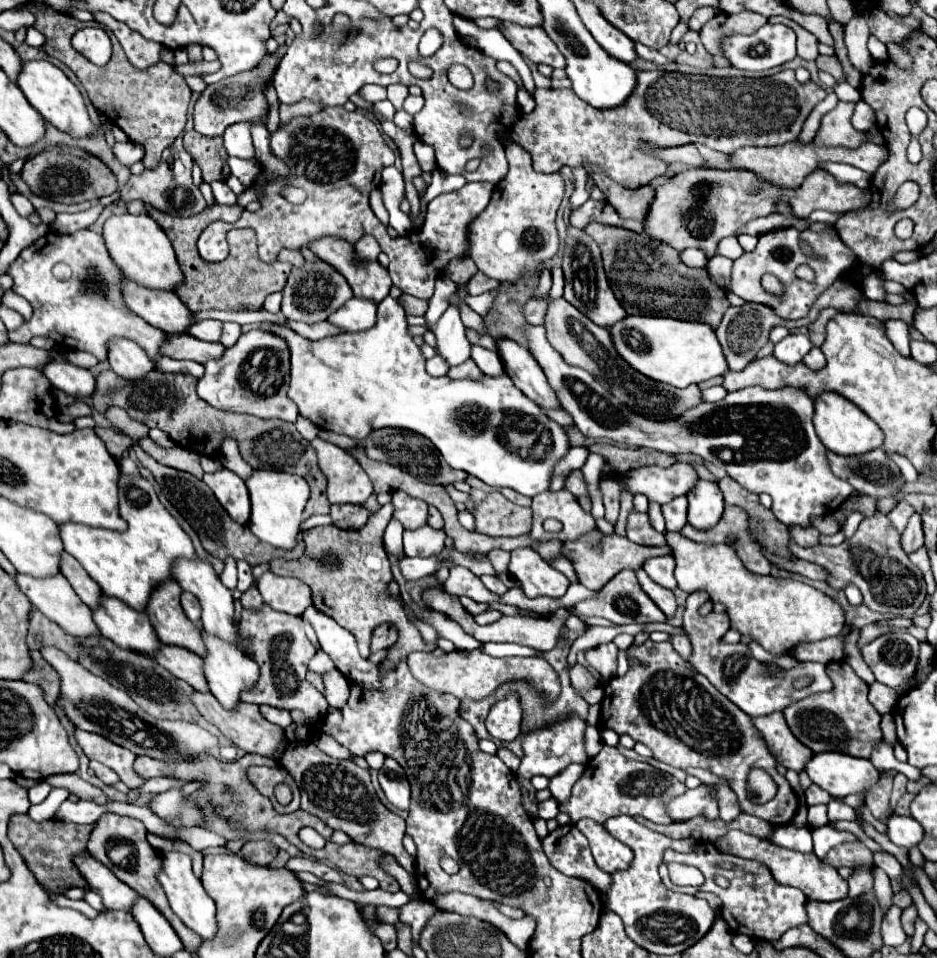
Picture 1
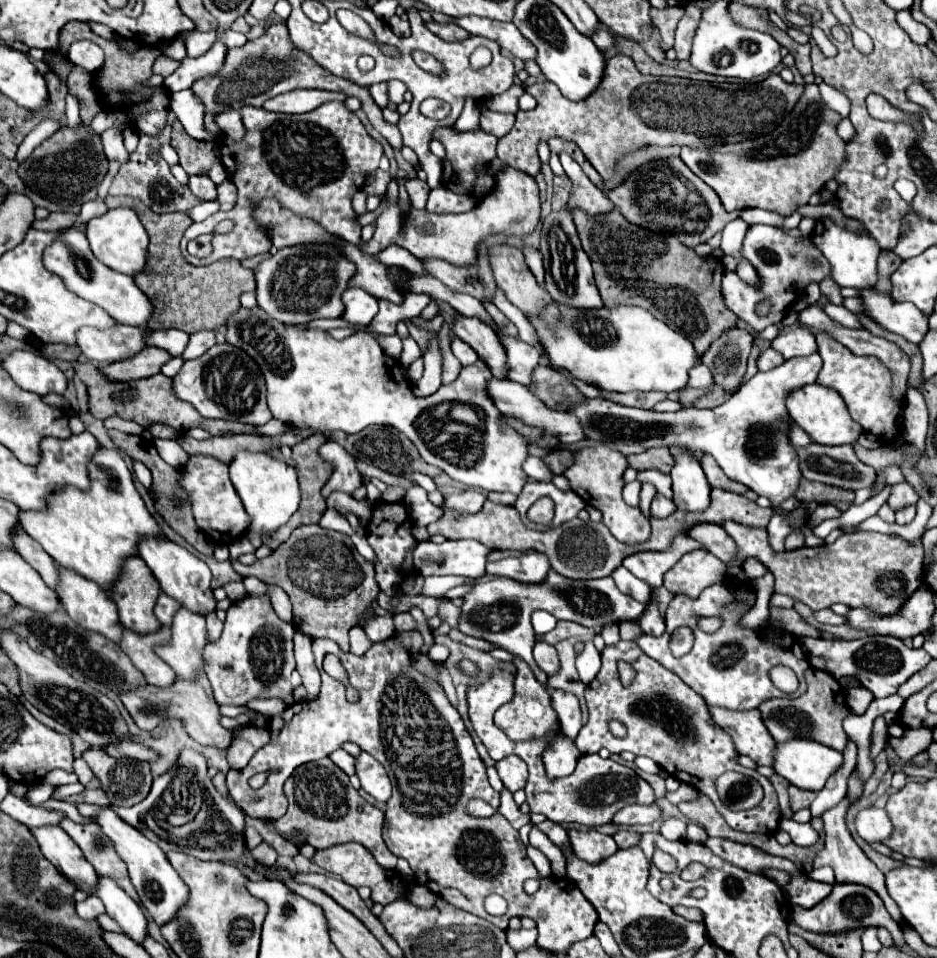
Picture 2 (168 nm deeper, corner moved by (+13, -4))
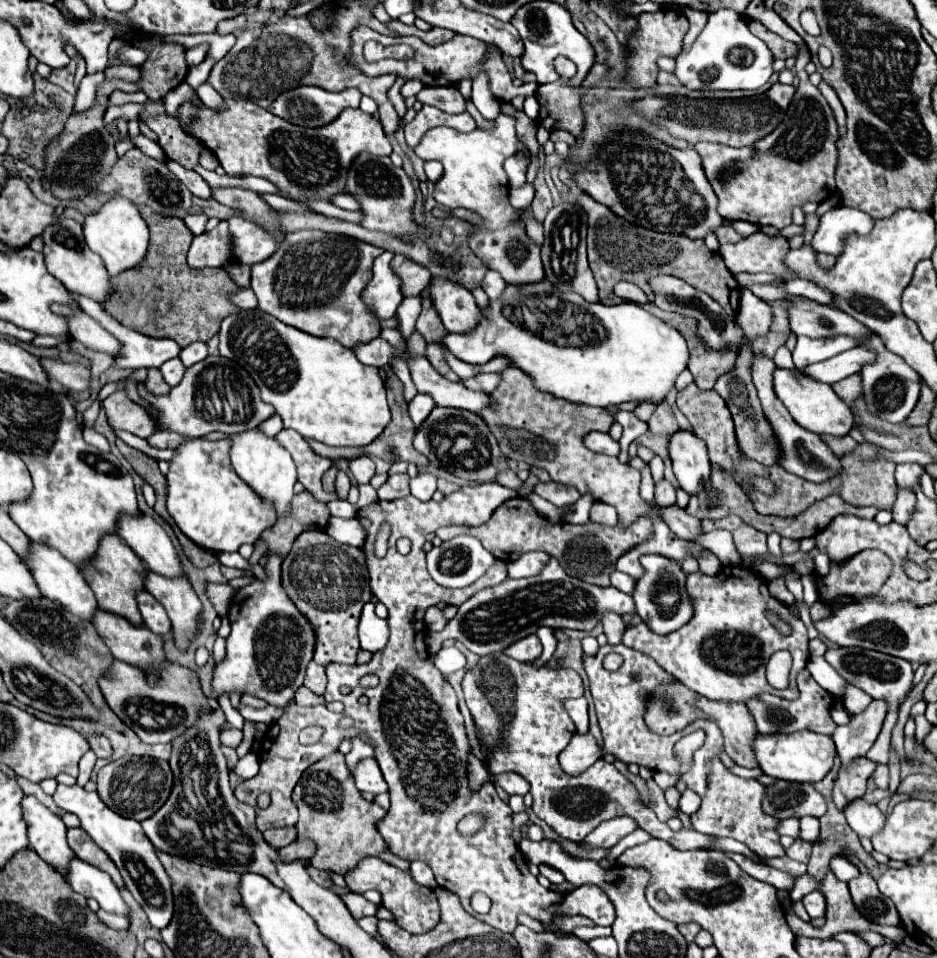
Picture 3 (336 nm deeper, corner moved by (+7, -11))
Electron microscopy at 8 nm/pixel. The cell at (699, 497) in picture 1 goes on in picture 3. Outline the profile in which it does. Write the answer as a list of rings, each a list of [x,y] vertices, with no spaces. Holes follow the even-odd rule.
[[[677,430],[669,438],[669,456],[673,460],[673,472],[679,486],[687,494],[701,492],[711,474],[707,446],[703,440],[689,430]]]

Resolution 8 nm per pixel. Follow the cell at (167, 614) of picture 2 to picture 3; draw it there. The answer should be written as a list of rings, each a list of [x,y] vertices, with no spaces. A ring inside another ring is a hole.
[[[139,592],[137,594],[137,606],[139,606],[139,612],[143,616],[143,622],[145,626],[155,632],[155,634],[165,634],[171,630],[171,622],[167,618],[167,612],[165,608],[149,594],[149,592]]]

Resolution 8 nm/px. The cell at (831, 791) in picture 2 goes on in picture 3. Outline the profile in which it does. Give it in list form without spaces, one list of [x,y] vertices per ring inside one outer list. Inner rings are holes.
[[[873,700],[861,714],[851,716],[849,724],[835,728],[833,742],[843,764],[847,764],[847,760],[867,754],[867,750],[875,744],[881,732],[887,710],[889,706],[885,700]]]

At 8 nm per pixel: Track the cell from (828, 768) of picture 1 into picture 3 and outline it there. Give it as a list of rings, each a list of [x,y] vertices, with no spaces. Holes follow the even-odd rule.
[[[801,730],[793,734],[757,734],[751,746],[759,768],[763,774],[777,780],[791,782],[817,782],[827,776],[835,760],[835,744],[829,736],[815,734],[811,730]]]

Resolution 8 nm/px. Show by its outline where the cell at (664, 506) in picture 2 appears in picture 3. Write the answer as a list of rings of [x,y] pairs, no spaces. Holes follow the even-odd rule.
[[[659,480],[655,484],[655,500],[659,506],[671,506],[675,504],[675,486],[669,480]]]

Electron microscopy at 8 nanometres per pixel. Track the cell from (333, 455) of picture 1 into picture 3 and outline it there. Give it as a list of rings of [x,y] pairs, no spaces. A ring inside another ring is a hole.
[[[359,456],[355,460],[351,460],[349,464],[349,470],[353,472],[353,478],[357,480],[357,484],[367,484],[373,474],[375,474],[375,462],[369,458],[369,456]]]

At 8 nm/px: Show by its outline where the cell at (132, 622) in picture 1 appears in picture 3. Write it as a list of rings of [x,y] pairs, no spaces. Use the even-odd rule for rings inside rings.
[[[33,542],[33,544],[29,544],[29,554],[23,560],[23,564],[33,574],[33,580],[37,582],[43,596],[47,596],[49,600],[55,600],[59,606],[67,608],[71,614],[75,614],[79,618],[89,620],[93,616],[93,612],[97,610],[97,600],[95,600],[91,588],[87,588],[87,582],[83,580],[79,568],[71,560],[61,556],[55,548]]]

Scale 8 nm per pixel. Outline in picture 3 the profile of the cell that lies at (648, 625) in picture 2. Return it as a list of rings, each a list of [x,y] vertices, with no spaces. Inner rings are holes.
[[[659,554],[641,556],[641,564],[645,568],[645,574],[635,582],[635,590],[633,590],[637,614],[653,632],[669,634],[669,632],[679,630],[693,616],[693,602],[685,588],[687,576],[681,570],[681,564],[675,560],[667,560],[665,556],[659,556]],[[683,596],[685,596],[685,600],[683,600]]]

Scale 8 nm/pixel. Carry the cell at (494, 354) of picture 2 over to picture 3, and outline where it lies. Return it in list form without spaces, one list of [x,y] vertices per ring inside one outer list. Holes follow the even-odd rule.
[[[433,276],[429,298],[447,332],[467,332],[479,322],[479,308],[473,294],[449,278]]]

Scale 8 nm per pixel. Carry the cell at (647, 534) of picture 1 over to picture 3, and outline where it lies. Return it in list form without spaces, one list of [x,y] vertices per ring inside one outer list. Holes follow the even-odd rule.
[[[505,368],[501,374],[501,382],[499,386],[491,392],[491,404],[487,408],[483,408],[479,412],[479,416],[483,418],[483,422],[489,426],[491,434],[497,438],[499,448],[503,450],[503,454],[509,460],[515,462],[525,462],[529,466],[537,466],[549,472],[549,476],[553,478],[553,482],[561,482],[561,484],[573,484],[581,494],[591,492],[595,500],[611,504],[617,508],[619,514],[619,524],[627,526],[633,520],[637,520],[639,516],[643,516],[645,512],[651,512],[653,508],[639,496],[639,470],[633,470],[629,464],[621,464],[617,458],[613,456],[605,456],[605,454],[595,454],[589,448],[585,448],[583,438],[593,432],[609,432],[611,424],[613,424],[613,416],[605,410],[605,408],[589,408],[589,406],[577,406],[577,404],[565,404],[563,400],[555,400],[543,392],[535,392],[535,388],[531,388],[531,380],[527,380],[527,376],[523,376],[523,372],[519,372],[517,368]]]

